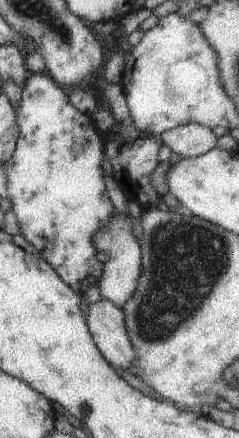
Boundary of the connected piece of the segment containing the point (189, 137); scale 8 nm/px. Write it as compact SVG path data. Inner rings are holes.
M184 124L165 131L160 141L181 158L197 158L216 147L218 139L211 129L195 124Z

